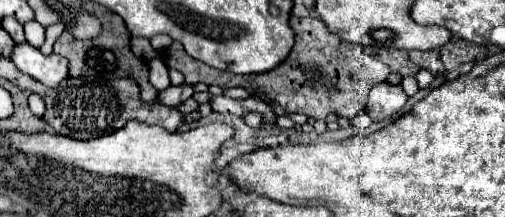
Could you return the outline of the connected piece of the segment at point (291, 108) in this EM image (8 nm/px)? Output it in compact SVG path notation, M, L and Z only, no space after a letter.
M295 17L291 21L291 27L295 31L297 41L289 57L275 69L261 75L235 75L231 71L219 71L215 67L209 67L189 57L179 41L173 41L173 45L163 53L163 61L167 63L167 67L181 71L189 85L207 83L225 89L227 87L245 87L249 91L261 89L273 101L277 101L287 113L303 113L313 119L325 119L329 113L339 113L341 117L355 119L357 113L365 109L365 93L369 91L369 87L385 81L391 69L379 59L365 55L361 45L343 41L341 37L329 33L329 29L325 29L325 23L317 17L303 17L303 19Z

